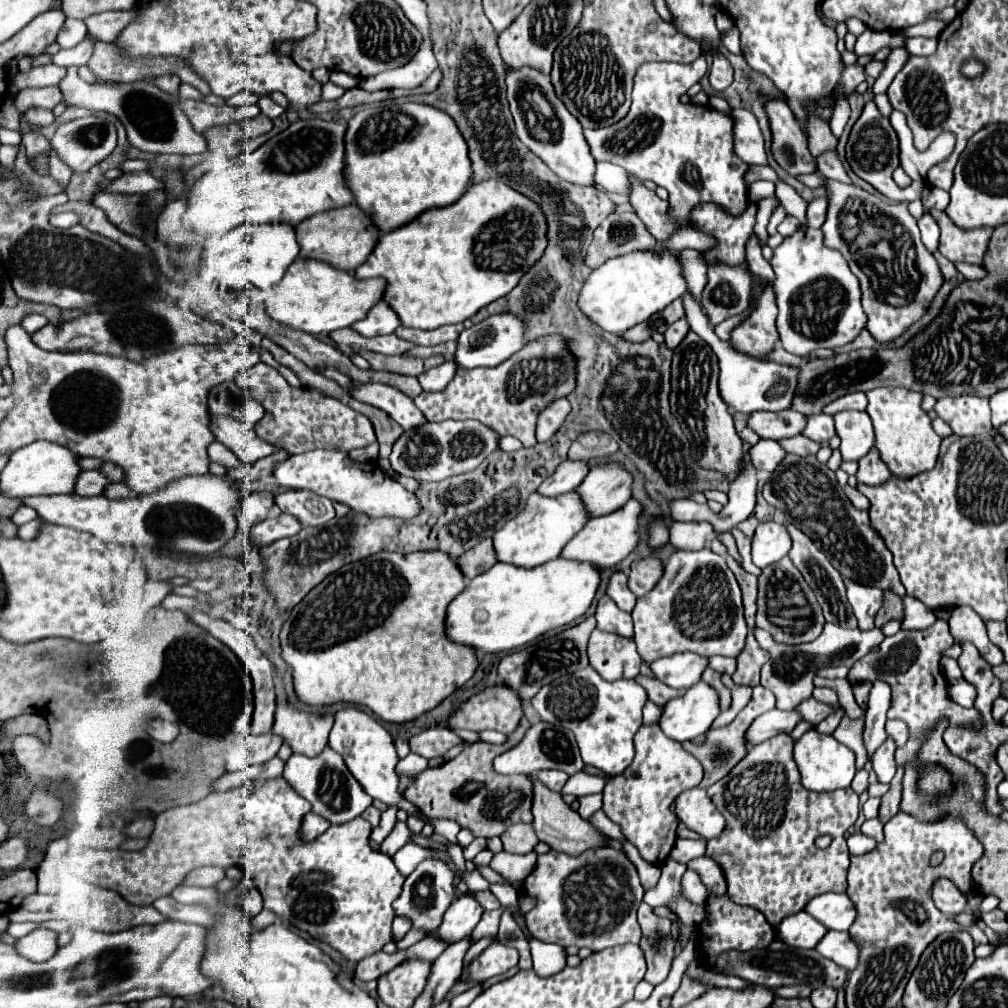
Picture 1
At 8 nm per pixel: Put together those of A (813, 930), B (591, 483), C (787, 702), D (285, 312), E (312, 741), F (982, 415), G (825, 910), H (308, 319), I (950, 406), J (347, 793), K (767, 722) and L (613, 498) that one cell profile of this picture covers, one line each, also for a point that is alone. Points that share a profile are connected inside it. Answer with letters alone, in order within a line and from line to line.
A
B L
C
D H
E
F I
G
J
K

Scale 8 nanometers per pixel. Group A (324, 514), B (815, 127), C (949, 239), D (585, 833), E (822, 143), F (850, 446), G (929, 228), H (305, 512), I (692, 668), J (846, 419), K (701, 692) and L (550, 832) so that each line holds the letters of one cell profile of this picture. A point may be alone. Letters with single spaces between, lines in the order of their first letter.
A H
B E
C
D L
F J
G
I
K

